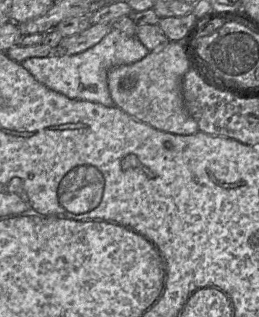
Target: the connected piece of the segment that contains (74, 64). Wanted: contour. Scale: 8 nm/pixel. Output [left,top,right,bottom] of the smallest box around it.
[20,30,150,107]

